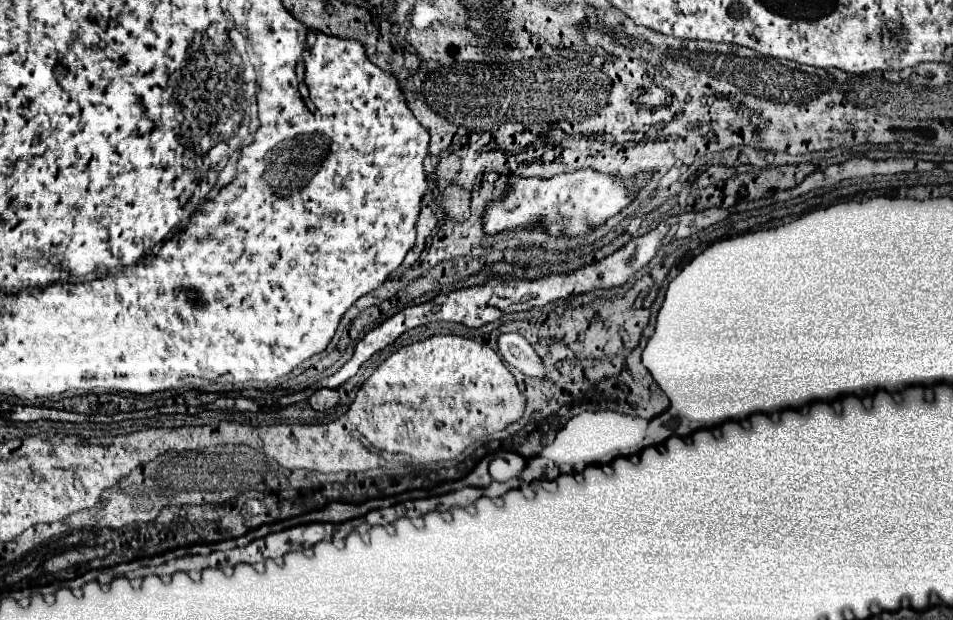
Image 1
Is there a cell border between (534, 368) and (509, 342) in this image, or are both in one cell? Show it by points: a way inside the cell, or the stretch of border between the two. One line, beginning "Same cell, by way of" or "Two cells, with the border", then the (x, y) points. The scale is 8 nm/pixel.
Same cell, by way of (522, 342)

